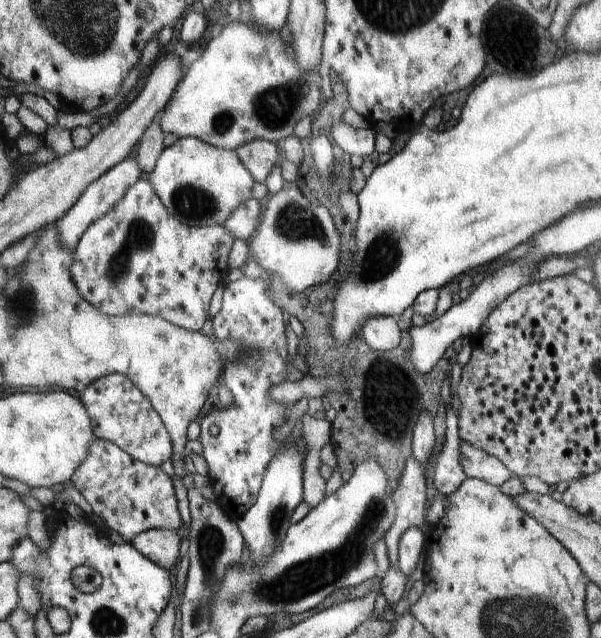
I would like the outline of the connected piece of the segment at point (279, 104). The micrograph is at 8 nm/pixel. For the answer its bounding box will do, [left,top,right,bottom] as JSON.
[161,17,326,150]

